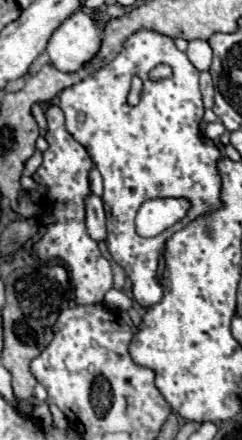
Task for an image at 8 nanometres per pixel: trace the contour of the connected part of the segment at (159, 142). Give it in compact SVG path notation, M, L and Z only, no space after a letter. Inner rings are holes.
M142 29L126 39L116 59L58 95L66 117L66 131L88 151L104 179L102 201L108 221L108 251L130 277L134 299L142 307L152 307L162 299L162 285L156 271L166 239L198 215L220 207L220 177L216 169L220 151L206 147L198 137L204 115L198 75L200 71L170 37ZM160 63L170 65L174 75L166 81L150 81L148 71ZM132 73L144 81L144 91L136 107L126 103ZM158 197L188 199L190 209L184 219L164 233L144 239L136 233L134 217L144 201Z

